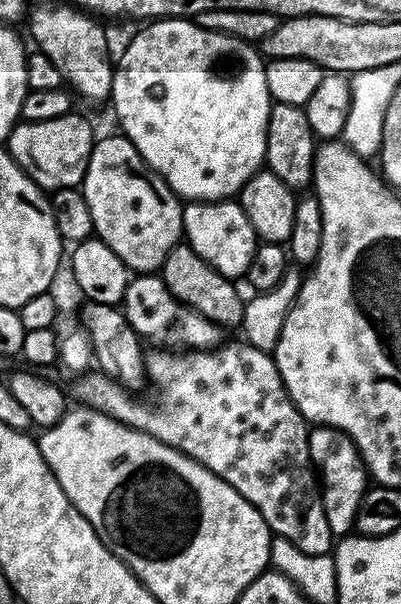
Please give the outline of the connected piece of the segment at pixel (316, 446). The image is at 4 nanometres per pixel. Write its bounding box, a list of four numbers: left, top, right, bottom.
[308,426,368,536]

